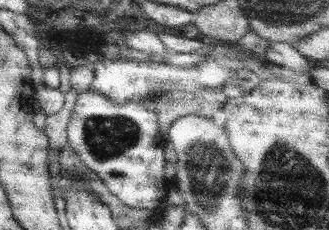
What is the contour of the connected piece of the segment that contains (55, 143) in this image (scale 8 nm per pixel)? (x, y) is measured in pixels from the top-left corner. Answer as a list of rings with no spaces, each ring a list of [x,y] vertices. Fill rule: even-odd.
[[[70,89],[65,93],[62,108],[45,119],[43,133],[47,140],[47,151],[50,154],[58,154],[67,145],[65,129],[74,108],[76,96],[76,91]]]

